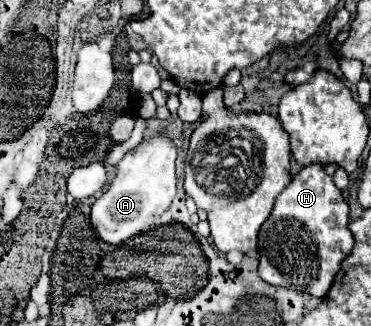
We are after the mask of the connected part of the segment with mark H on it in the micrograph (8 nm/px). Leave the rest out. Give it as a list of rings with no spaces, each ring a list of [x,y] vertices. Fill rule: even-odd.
[[[304,167],[292,177],[284,193],[278,195],[272,215],[260,229],[260,277],[270,285],[296,289],[322,299],[332,287],[342,259],[348,257],[354,245],[352,231],[348,229],[348,215],[350,207],[324,167]]]

